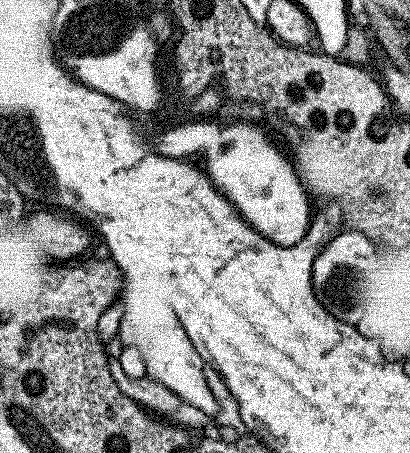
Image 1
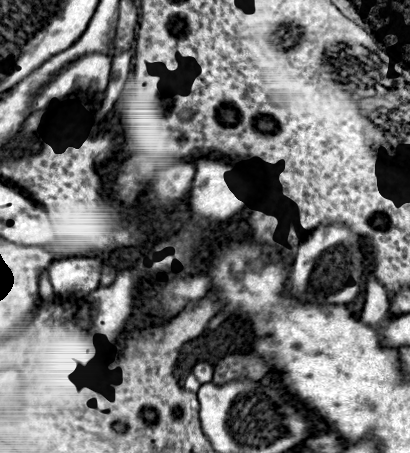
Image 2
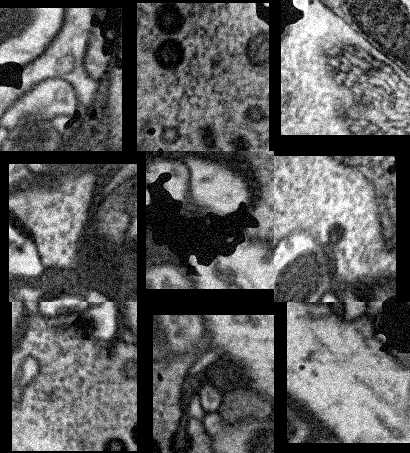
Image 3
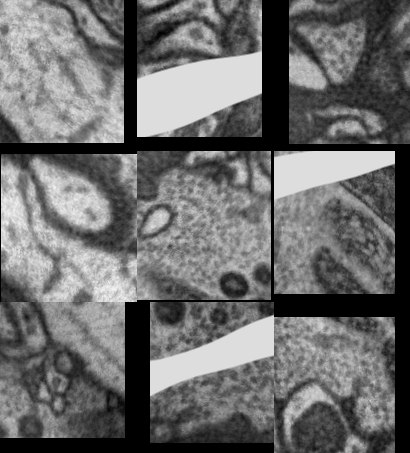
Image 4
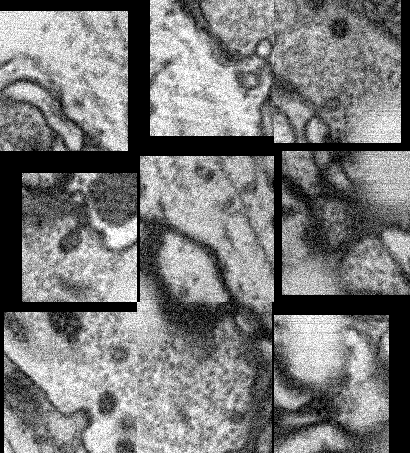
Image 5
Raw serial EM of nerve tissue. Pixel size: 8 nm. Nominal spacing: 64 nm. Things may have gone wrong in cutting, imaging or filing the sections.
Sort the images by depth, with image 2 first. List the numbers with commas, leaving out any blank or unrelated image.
2, 3, 4, 5, 1

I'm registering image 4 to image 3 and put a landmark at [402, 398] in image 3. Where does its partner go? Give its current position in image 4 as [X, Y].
[90, 103]

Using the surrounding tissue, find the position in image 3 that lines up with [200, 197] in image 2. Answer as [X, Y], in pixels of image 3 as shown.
[193, 196]

